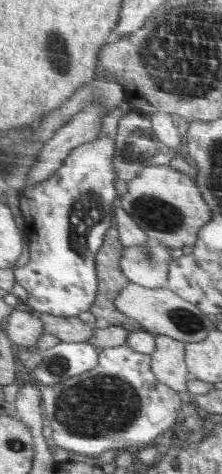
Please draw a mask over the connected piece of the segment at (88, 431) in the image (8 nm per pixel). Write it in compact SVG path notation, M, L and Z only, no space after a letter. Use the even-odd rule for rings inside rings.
M127 344L99 350L98 364L87 374L63 380L59 387L41 389L44 398L44 415L52 428L52 440L66 451L94 457L104 450L122 451L122 446L138 446L154 442L176 424L180 410L180 396L176 389L161 383L151 369L151 356L138 352Z

